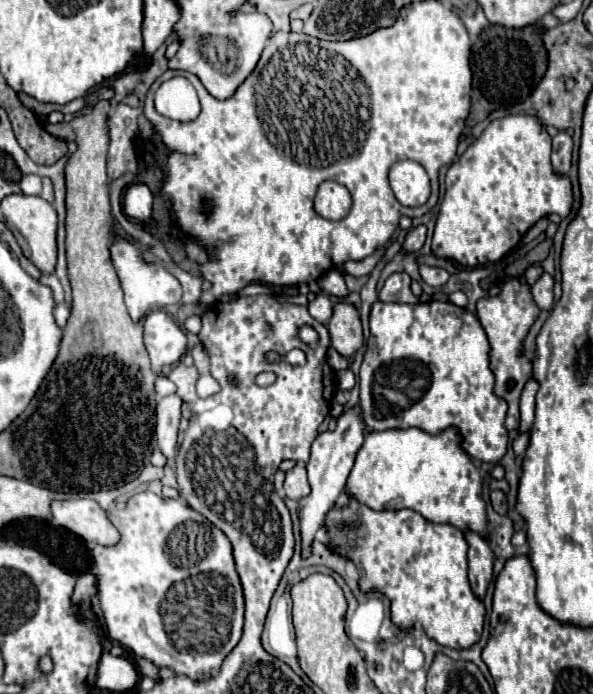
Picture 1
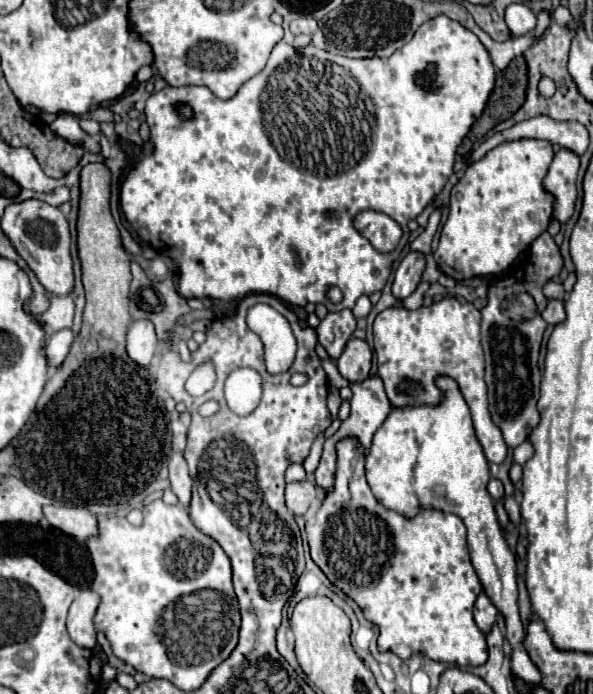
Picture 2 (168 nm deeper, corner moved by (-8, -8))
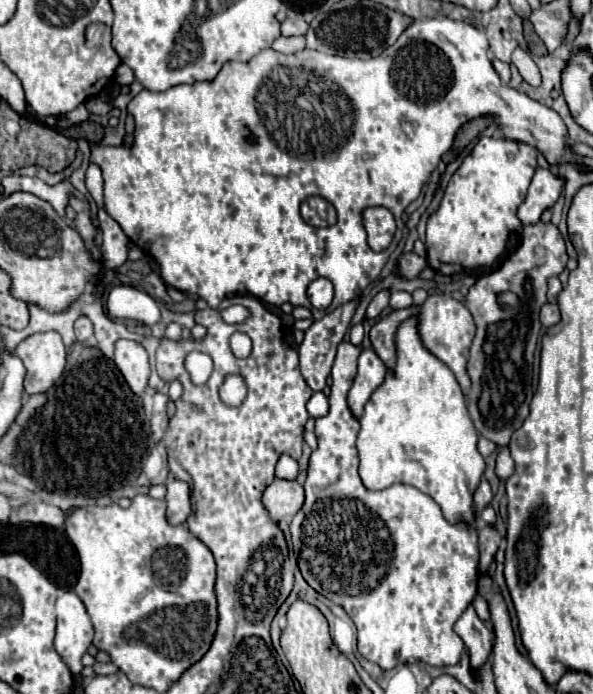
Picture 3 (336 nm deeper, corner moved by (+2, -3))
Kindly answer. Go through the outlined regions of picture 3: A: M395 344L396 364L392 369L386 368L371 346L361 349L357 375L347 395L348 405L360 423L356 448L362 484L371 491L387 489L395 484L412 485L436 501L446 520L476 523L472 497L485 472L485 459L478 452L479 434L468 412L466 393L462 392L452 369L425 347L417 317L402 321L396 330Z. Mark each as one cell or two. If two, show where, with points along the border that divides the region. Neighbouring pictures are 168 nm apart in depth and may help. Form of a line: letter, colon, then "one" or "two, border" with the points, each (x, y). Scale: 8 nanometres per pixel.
A: two, border (387, 369), (382, 382), (369, 395), (363, 405), (359, 418)

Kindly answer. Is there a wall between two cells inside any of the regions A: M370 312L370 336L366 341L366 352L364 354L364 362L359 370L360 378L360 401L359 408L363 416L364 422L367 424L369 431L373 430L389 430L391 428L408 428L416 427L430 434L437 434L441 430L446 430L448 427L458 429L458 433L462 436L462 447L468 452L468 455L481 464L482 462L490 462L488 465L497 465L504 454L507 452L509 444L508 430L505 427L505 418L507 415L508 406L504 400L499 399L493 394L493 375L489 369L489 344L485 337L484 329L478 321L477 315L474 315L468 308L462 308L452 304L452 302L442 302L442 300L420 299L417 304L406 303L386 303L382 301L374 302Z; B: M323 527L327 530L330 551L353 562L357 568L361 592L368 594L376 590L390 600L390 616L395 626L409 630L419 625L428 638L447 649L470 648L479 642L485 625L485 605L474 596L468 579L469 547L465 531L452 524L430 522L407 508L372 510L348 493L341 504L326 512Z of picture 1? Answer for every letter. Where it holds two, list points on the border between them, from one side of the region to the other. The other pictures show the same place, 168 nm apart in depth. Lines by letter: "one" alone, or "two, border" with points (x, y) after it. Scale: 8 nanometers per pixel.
A: one
B: one

